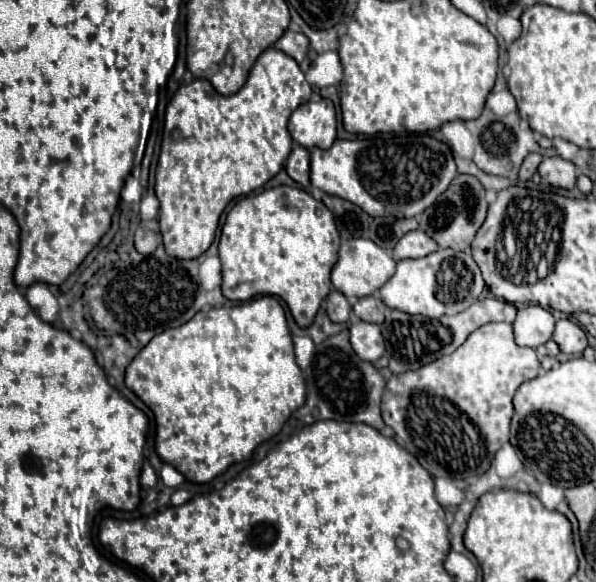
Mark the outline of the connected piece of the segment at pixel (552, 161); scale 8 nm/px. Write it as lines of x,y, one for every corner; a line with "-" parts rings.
559,156
543,158
543,162
539,164
539,174
553,188
573,190
577,186
577,168
575,168
575,164
563,160

